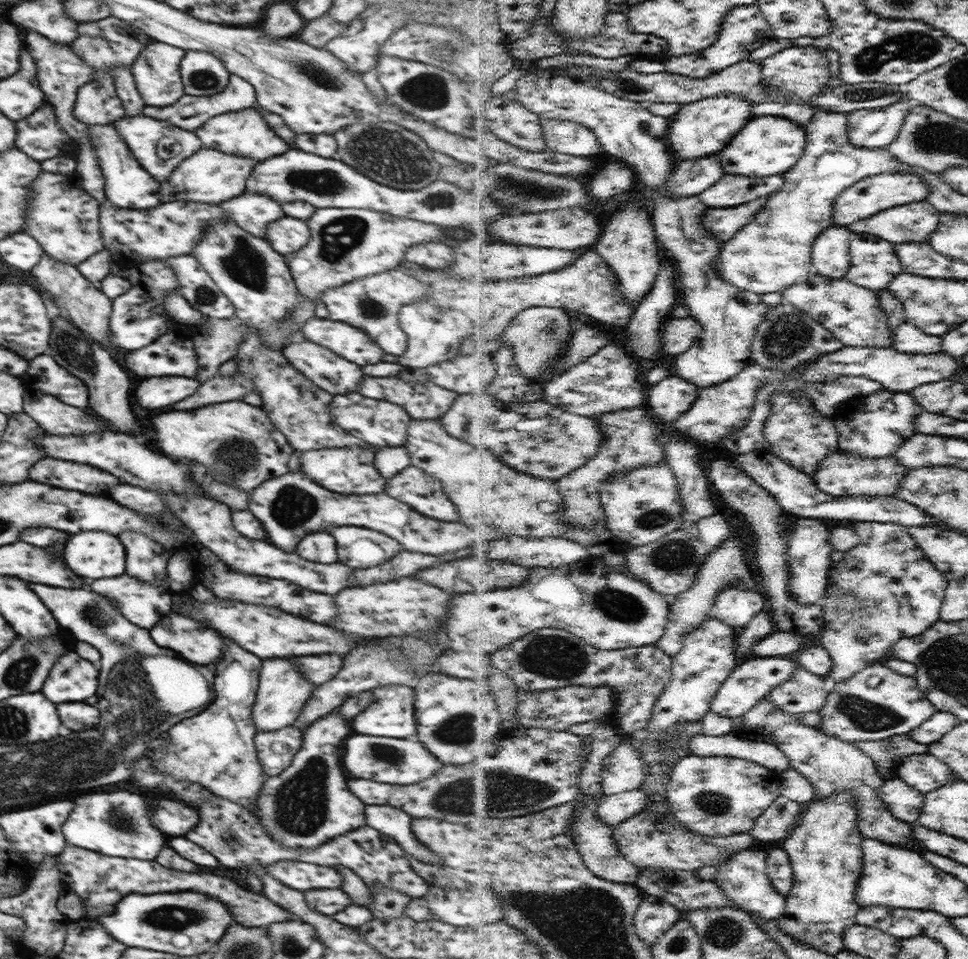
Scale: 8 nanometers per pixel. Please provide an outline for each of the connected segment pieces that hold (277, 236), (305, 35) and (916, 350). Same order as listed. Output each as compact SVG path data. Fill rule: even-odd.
M284 216L279 218L278 222L268 224L266 228L268 228L266 240L281 255L295 253L304 248L310 240L307 219Z
M326 14L316 20L306 22L297 37L314 48L320 48L324 47L328 41L332 42L340 36L347 26L348 24L338 23L336 19Z
M908 321L895 331L893 346L907 354L933 354L944 349L941 336L926 334L917 324Z

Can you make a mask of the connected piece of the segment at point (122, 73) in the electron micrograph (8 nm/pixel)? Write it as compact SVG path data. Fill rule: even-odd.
M117 66L117 68L111 69L113 70L111 75L114 75L117 95L123 104L124 117L142 115L145 104L137 91L132 71L128 66Z

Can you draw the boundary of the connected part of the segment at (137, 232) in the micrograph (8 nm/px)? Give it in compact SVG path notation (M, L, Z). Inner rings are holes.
M105 200L99 207L100 228L104 248L116 253L118 250L134 260L138 257L165 259L192 252L200 242L208 224L222 220L232 221L220 205L194 201L174 201L144 210L124 209Z

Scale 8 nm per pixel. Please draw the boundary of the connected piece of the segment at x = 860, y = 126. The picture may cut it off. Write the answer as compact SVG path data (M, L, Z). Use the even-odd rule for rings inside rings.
M905 90L904 93L905 95L900 102L891 104L886 108L862 109L848 114L849 133L856 146L867 149L885 149L897 141L897 138L901 136L901 132L905 128L908 115L913 110L909 94Z

